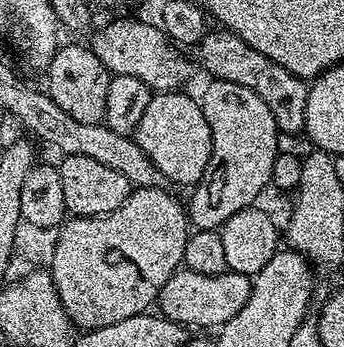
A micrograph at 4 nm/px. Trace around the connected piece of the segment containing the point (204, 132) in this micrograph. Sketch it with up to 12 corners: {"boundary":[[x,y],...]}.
{"boundary":[[152,95],[133,140],[170,183],[209,168],[200,101]]}

